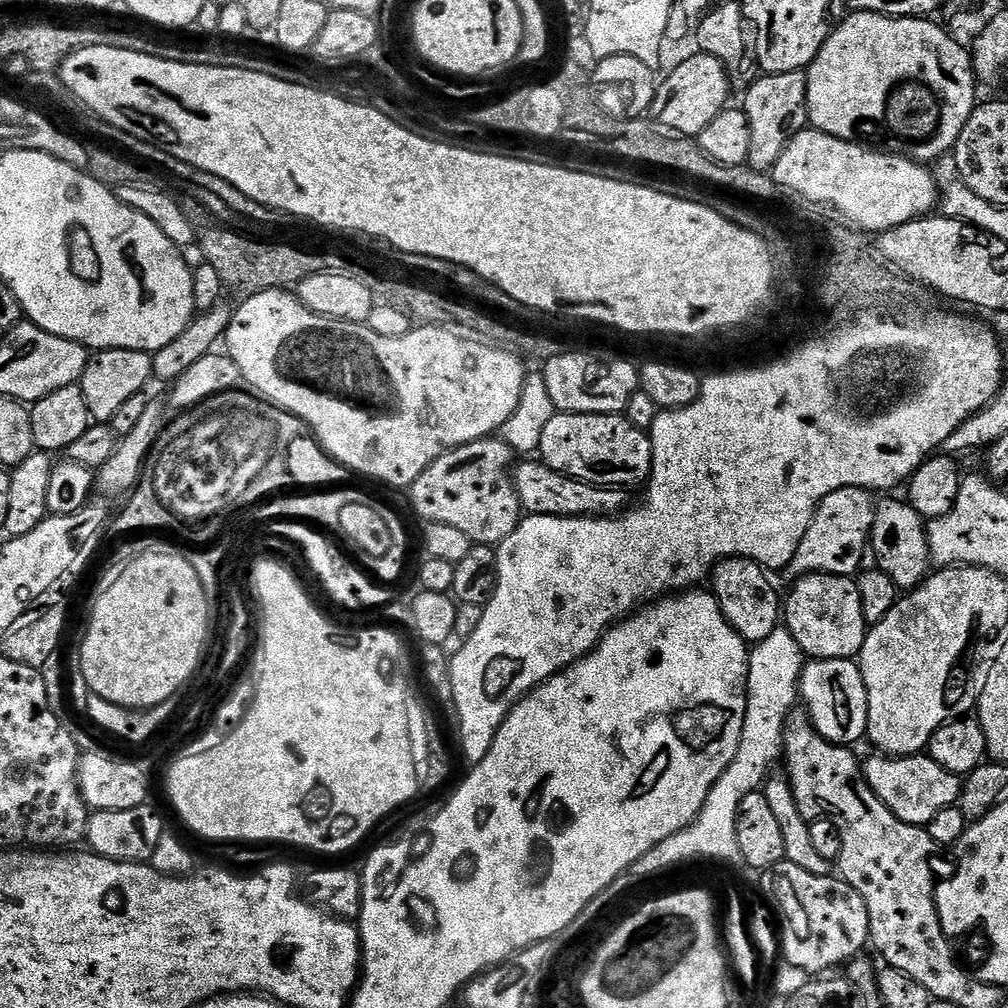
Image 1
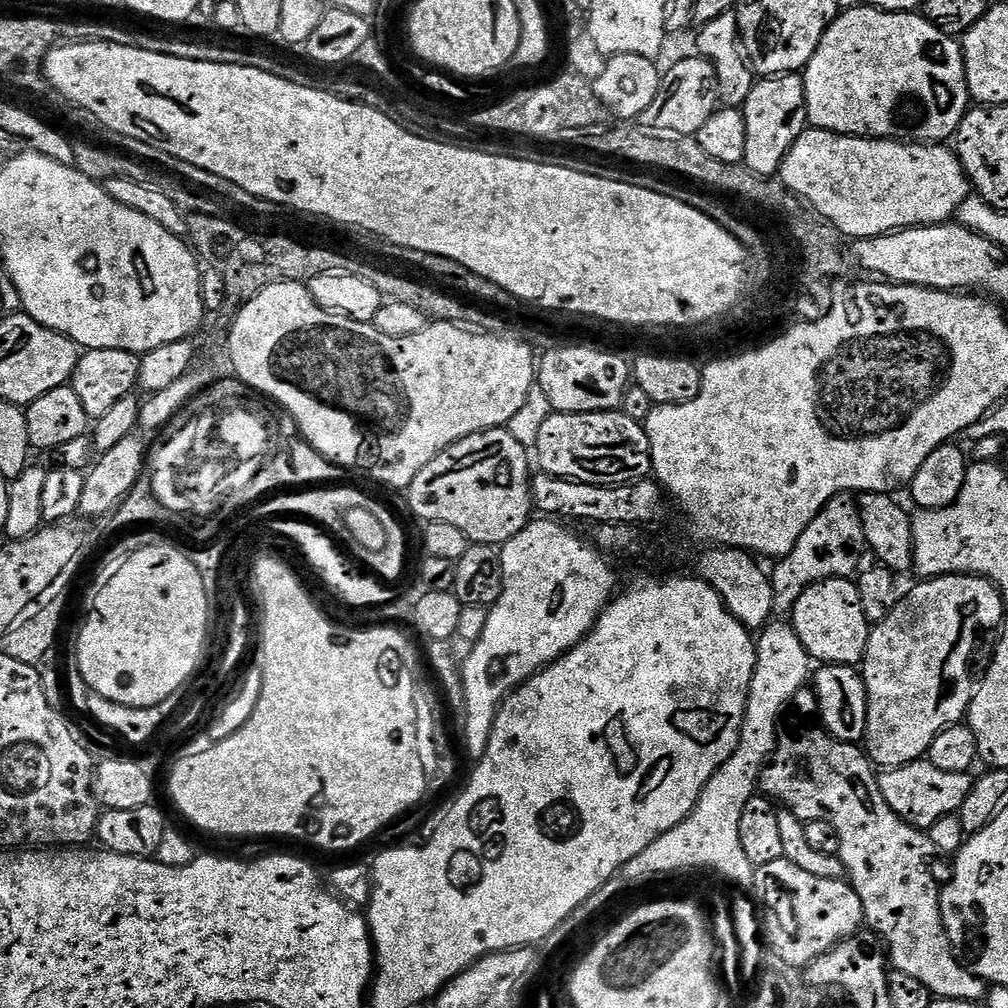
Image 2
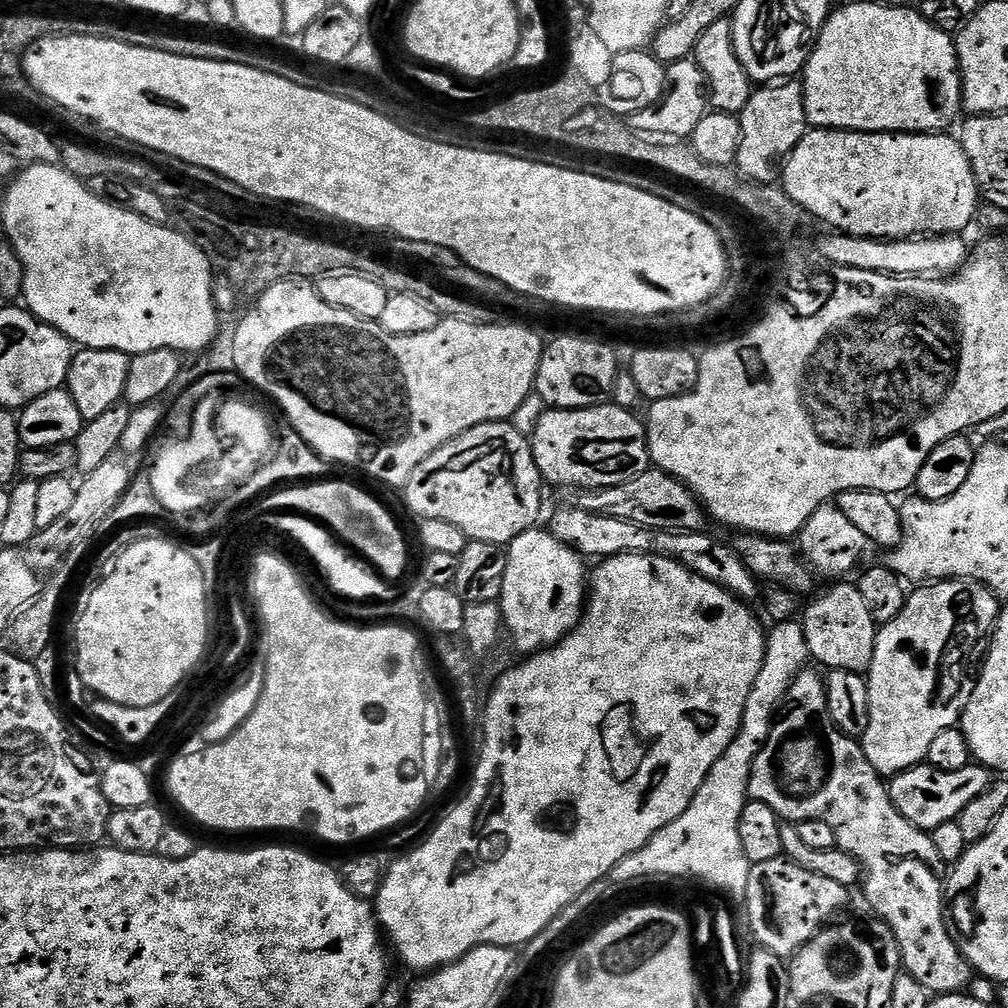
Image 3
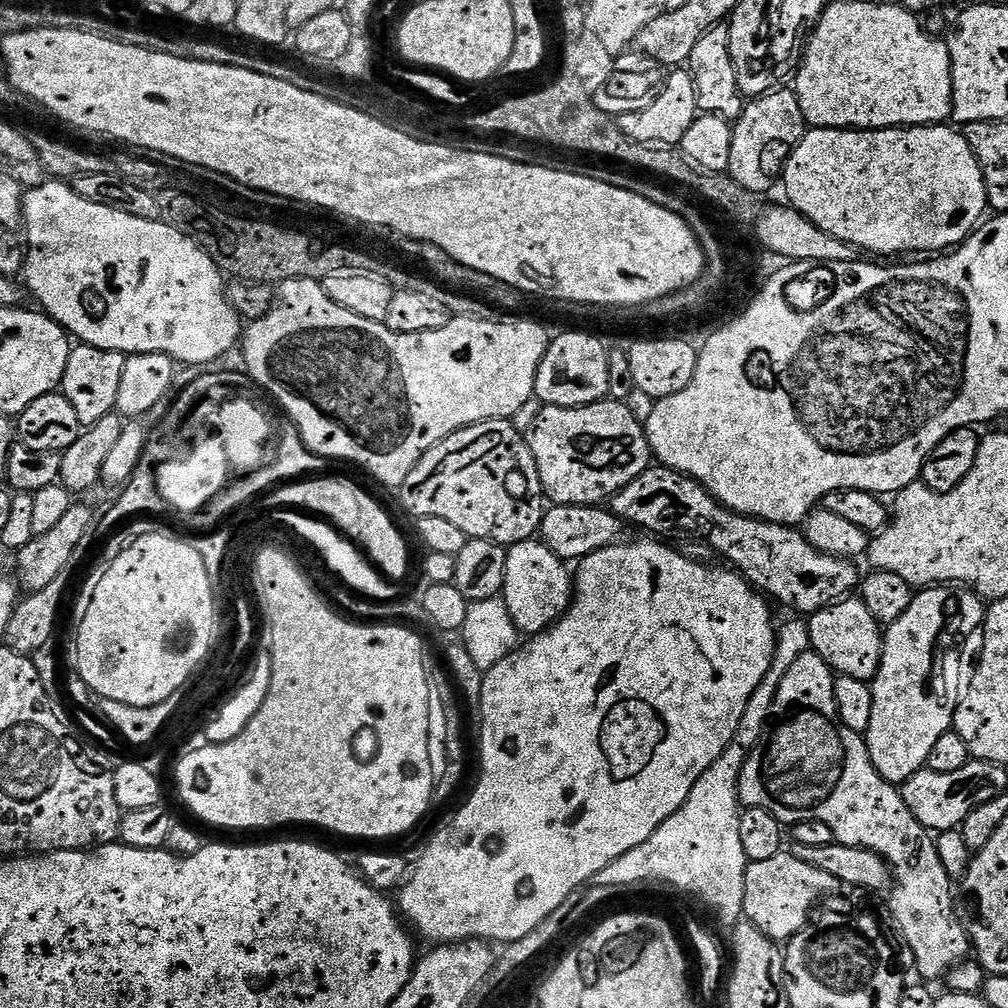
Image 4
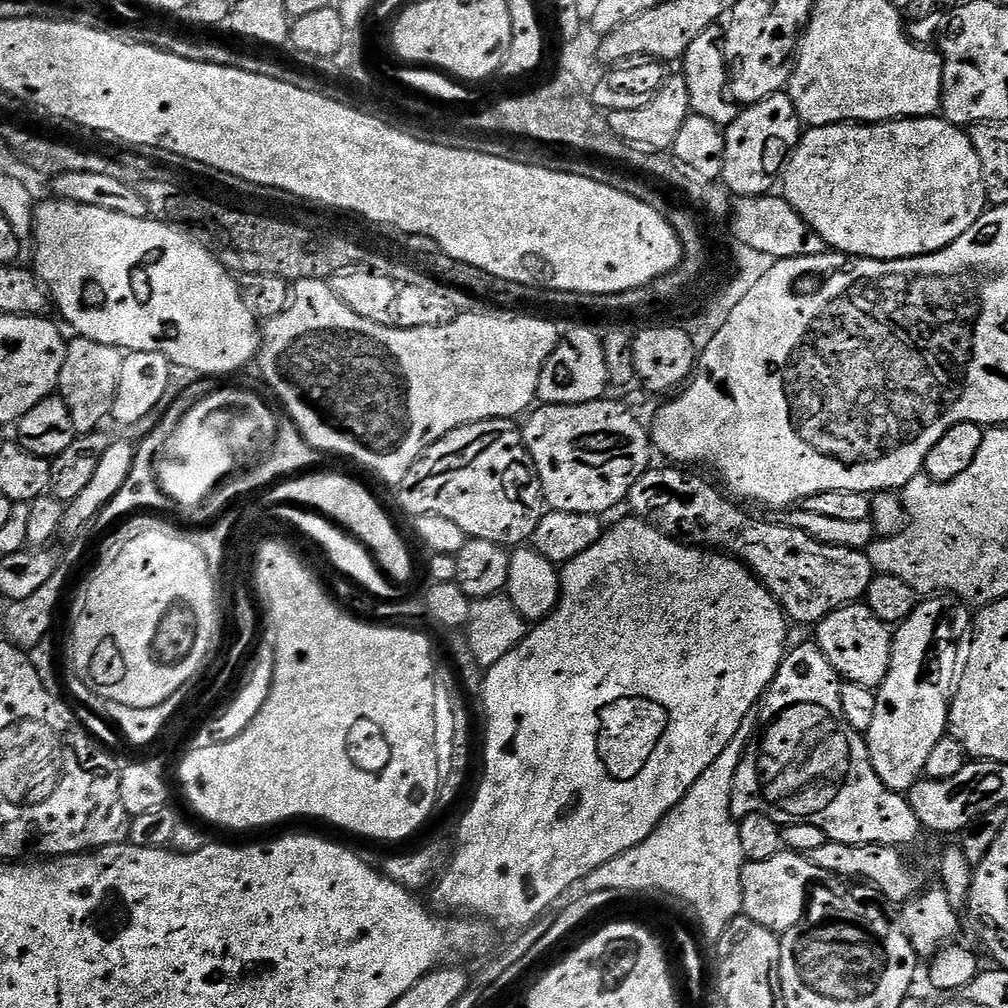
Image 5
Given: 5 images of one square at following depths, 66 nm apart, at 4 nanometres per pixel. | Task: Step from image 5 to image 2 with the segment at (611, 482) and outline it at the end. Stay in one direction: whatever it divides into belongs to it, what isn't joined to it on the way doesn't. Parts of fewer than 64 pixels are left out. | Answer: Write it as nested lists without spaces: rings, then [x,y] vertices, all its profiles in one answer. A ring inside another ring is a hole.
[[[619,410],[611,412],[553,412],[546,422],[542,424],[542,428],[538,433],[536,445],[534,447],[534,460],[538,465],[539,471],[548,472],[551,476],[561,476],[567,480],[577,480],[578,482],[586,482],[587,484],[631,484],[638,480],[643,480],[652,472],[652,447],[648,441],[648,435],[644,432],[644,425],[639,420],[631,420],[630,417],[624,415]]]

